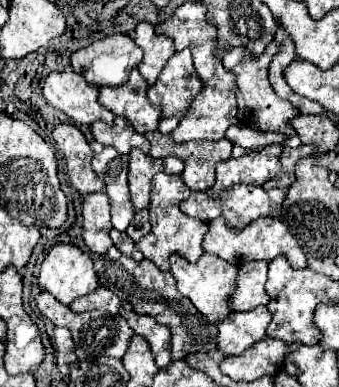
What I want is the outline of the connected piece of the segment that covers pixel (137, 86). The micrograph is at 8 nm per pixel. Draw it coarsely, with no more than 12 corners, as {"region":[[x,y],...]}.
{"region":[[133,70],[125,84],[99,88],[99,102],[137,134],[157,130],[161,108]]}

